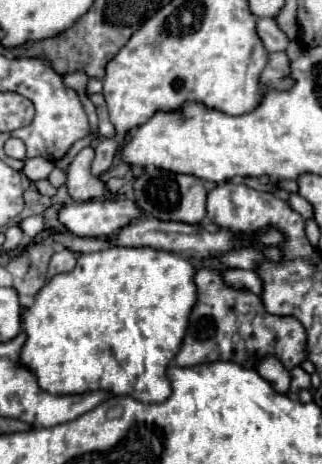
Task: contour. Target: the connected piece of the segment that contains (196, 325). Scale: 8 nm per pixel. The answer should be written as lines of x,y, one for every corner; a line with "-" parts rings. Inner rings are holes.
199,270
195,274
197,302
189,316
189,328
183,344
175,356
179,366
195,366
201,362
241,362
243,366
255,366
257,356
273,354
287,370
305,360
305,328
297,318
279,318
267,314
259,296
247,290
233,290
223,284
219,270

